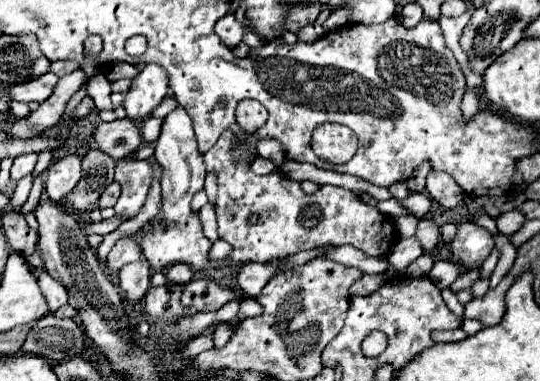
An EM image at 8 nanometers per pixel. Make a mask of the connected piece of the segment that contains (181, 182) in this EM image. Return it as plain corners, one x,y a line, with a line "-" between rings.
177,105
163,119
161,135
159,135
157,147
155,147
155,159
163,165
163,181
161,181
163,209
155,217
155,221
165,221
167,227
161,231
149,233
143,239
143,243
141,243
143,255
147,257
153,271
159,271
159,269
173,265
173,263
185,263
201,275
211,277
211,275
219,273
219,269
215,269
207,257
209,249
211,249
211,241
203,235
197,213
191,213
191,199
195,193
199,193
203,189
203,181
205,181
207,171
203,165
203,157
197,151
197,141
195,141
191,117
187,115
187,111
181,105

